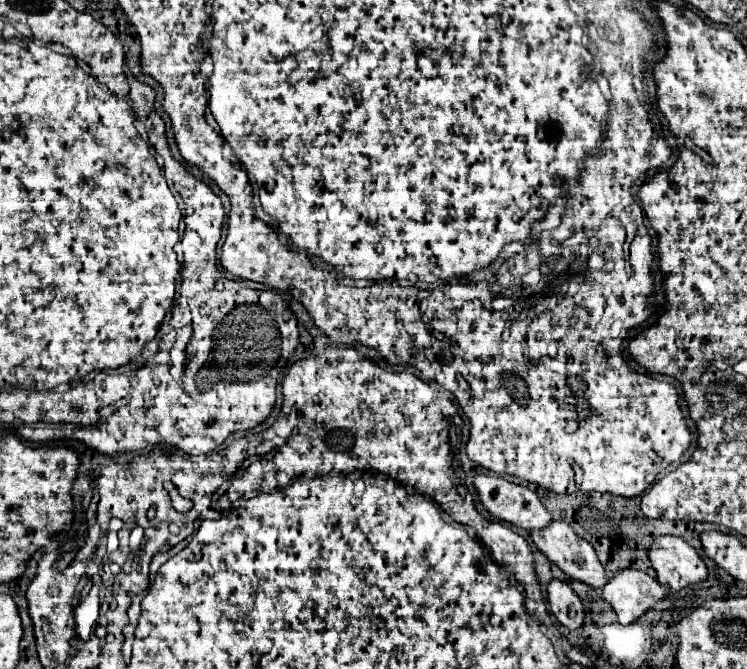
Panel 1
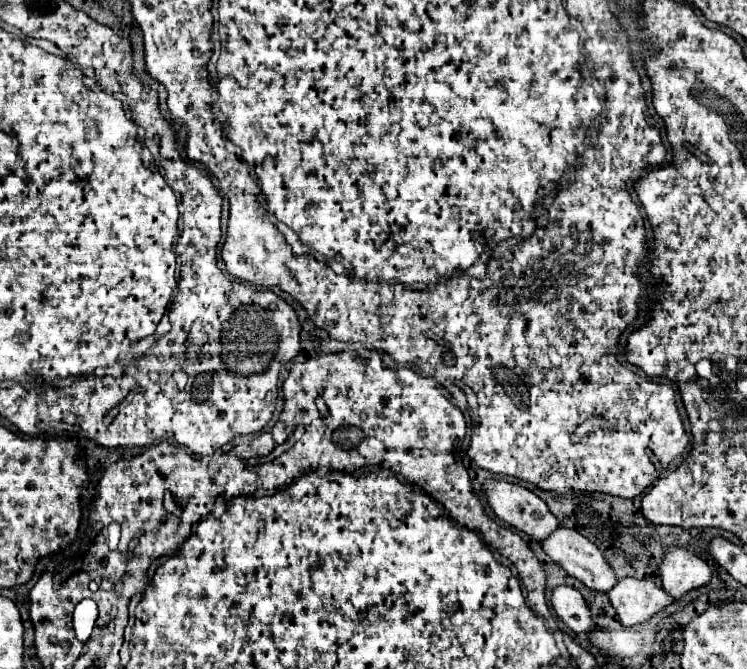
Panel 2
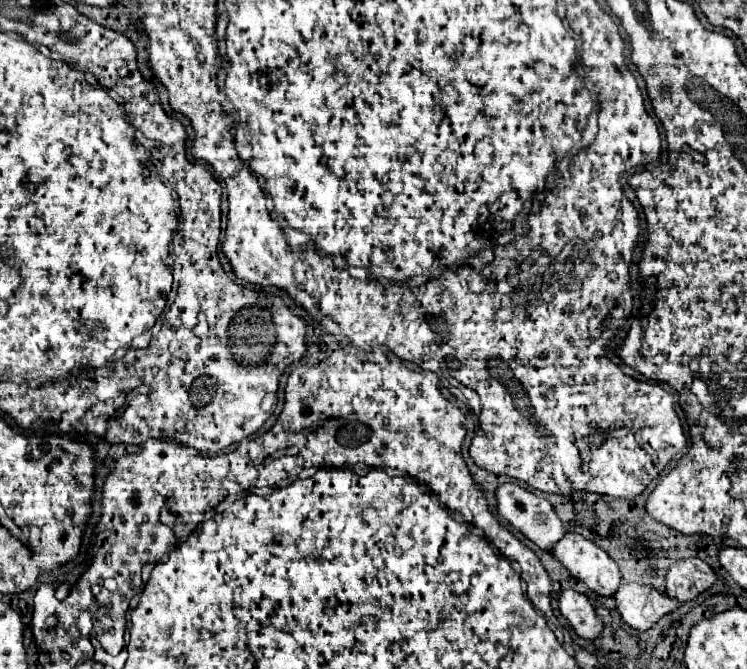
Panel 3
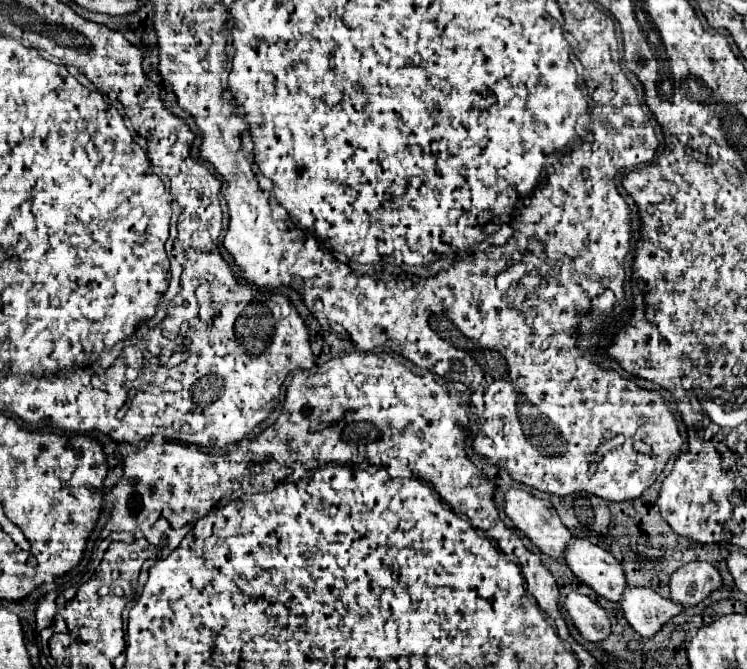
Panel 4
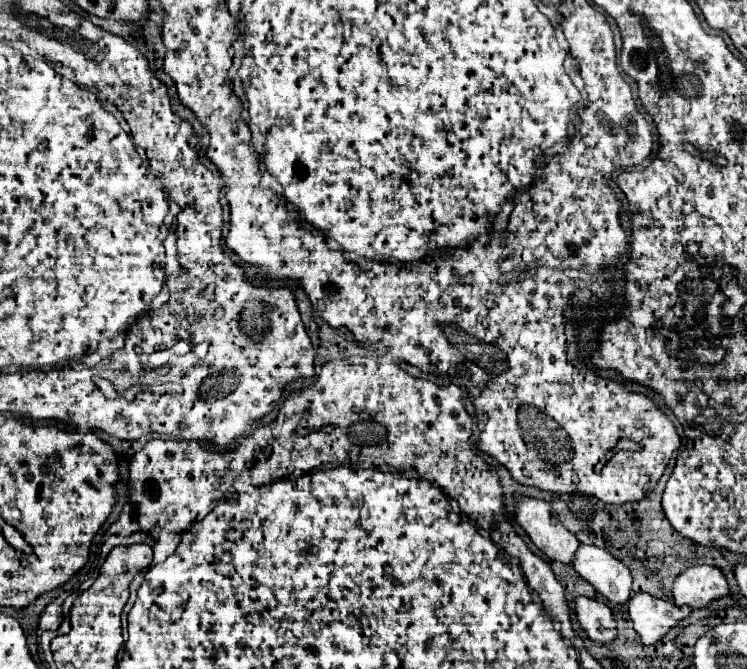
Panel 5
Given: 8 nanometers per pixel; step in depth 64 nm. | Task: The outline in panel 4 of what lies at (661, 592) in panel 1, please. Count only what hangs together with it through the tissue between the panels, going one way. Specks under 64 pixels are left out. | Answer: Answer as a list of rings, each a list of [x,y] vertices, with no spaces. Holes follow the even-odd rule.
[[[626,586],[620,606],[628,624],[642,638],[652,638],[664,622],[672,620],[682,610],[680,604],[662,598],[652,588],[640,586]]]

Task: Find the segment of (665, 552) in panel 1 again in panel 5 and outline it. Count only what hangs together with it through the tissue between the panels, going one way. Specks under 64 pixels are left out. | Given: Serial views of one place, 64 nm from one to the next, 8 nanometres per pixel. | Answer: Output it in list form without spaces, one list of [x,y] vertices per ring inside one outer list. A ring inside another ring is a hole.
[[[700,564],[686,568],[674,578],[672,594],[676,606],[690,606],[692,610],[696,610],[720,596],[726,596],[728,582],[716,566]]]

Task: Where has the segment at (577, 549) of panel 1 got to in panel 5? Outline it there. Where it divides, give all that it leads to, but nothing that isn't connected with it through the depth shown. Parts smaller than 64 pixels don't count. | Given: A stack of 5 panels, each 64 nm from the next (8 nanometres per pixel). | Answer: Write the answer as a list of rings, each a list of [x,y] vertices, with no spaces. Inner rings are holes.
[[[580,544],[572,560],[572,566],[610,602],[624,604],[630,598],[630,570],[620,560],[616,560],[608,550],[590,544]]]

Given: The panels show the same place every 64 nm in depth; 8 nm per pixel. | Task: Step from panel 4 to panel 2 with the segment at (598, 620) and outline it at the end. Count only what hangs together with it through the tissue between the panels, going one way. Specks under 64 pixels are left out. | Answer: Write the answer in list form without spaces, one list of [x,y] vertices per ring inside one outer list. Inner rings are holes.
[[[556,586],[552,590],[552,608],[558,618],[576,634],[588,632],[592,628],[590,610],[582,598],[582,594],[570,586]]]

